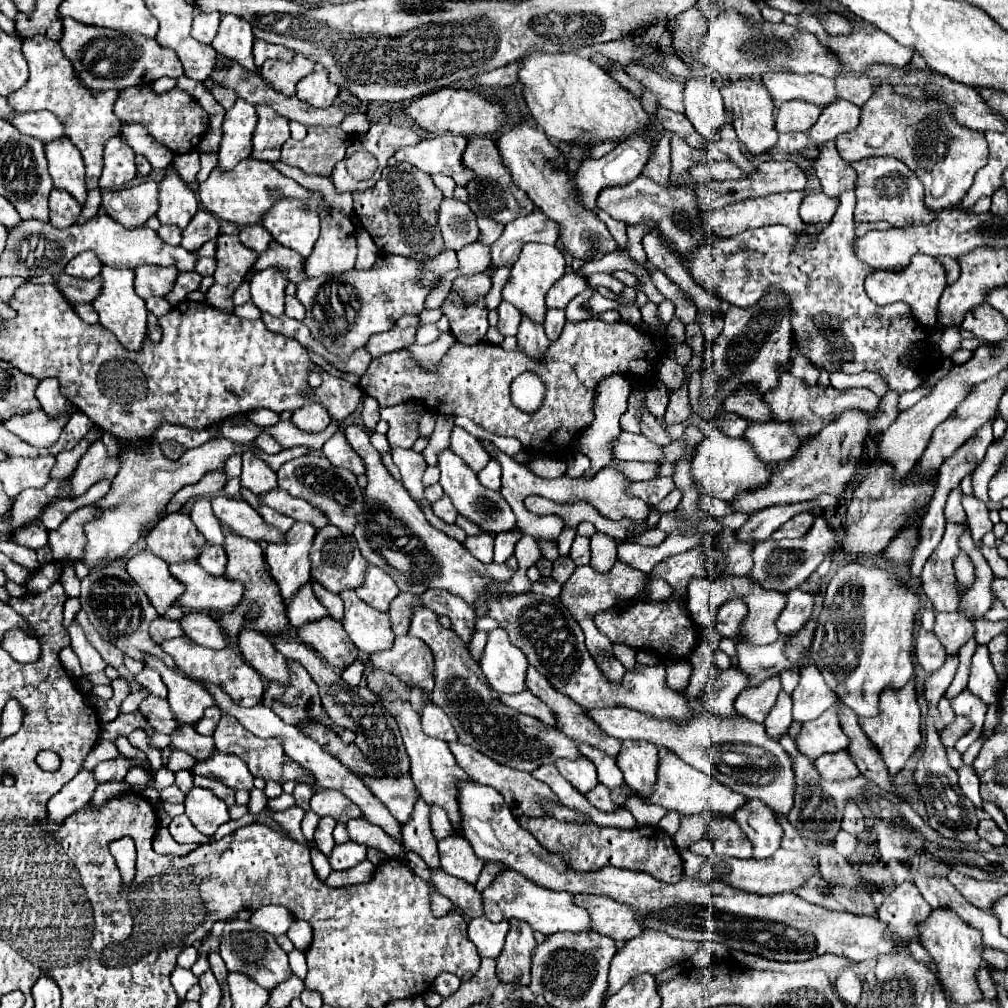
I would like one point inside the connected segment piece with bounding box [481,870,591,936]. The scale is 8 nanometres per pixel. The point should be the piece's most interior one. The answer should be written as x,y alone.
510,895

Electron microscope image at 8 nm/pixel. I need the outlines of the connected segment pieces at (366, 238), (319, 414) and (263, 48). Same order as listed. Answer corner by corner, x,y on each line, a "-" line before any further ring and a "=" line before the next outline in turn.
363,228
357,230
357,246
359,246
359,254
357,254
355,268
369,270
375,264
375,260
379,256
379,250
377,250
375,242
371,240
371,236
367,234
367,230
363,230
=
309,404
309,406
303,406
303,408
295,410
291,422
297,428
305,430
305,432
321,432
321,430
325,430
329,426
331,416
329,416
329,412
323,406
=
257,40
253,44
253,58
255,58
255,66
261,68
263,62
269,60
269,58
279,58
281,62
291,62
293,52
289,48
285,48
285,46
277,46
277,44

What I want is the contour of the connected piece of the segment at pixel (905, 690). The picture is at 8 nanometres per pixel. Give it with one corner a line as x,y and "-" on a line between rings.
911,678
901,690
885,690
881,694
881,712
875,718
861,718
859,726
865,732
865,736
871,740
871,744
877,748
877,752
883,756
883,762
891,776
895,776
899,770
903,770
909,756
919,748
921,744
921,712
917,704
915,694
915,678

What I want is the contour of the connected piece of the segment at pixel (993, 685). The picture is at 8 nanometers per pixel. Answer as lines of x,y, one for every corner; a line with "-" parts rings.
977,646
973,660
971,660
971,674
969,674
969,686
975,696
979,696
985,704
993,704
999,700
1001,682
995,674
995,668
991,664
989,648

